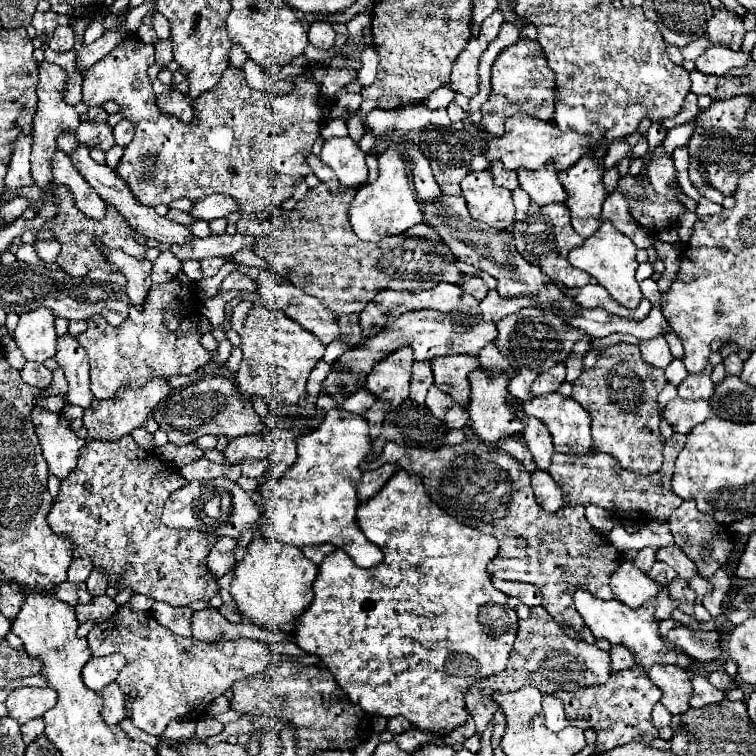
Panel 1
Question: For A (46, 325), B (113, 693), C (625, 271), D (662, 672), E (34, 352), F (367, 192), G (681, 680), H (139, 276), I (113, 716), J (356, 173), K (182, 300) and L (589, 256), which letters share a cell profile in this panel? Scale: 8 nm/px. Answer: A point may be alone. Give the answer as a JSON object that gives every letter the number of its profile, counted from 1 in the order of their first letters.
{"A":1,"B":2,"C":3,"D":4,"E":1,"F":5,"G":4,"H":6,"I":2,"J":7,"K":8,"L":3}

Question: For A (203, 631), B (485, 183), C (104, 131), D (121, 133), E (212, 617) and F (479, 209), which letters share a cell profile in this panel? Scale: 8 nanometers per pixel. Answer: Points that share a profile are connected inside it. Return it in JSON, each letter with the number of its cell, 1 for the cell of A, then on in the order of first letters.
{"A":1,"B":2,"C":3,"D":4,"E":1,"F":2}

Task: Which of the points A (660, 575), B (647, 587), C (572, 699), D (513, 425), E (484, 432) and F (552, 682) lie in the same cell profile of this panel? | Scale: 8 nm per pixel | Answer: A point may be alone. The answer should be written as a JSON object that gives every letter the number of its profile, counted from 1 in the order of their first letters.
{"A":1,"B":2,"C":3,"D":4,"E":4,"F":5}

